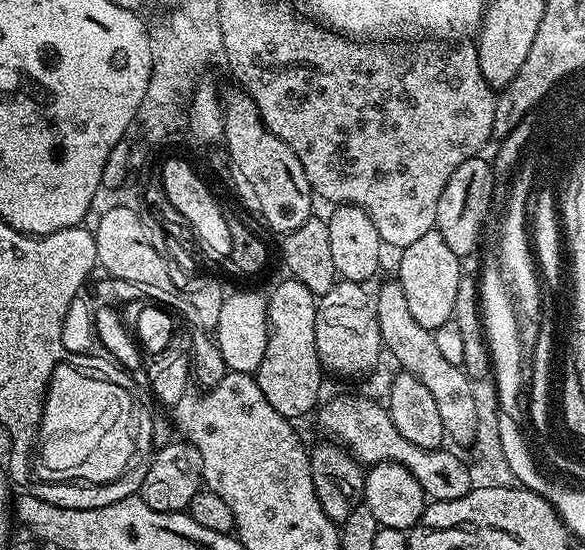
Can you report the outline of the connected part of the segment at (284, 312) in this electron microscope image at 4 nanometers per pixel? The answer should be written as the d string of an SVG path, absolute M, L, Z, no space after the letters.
M285 277L285 280L273 292L268 292L267 300L269 336L267 337L266 352L263 353L262 363L255 372L255 378L259 389L263 389L263 397L267 397L267 401L271 401L273 408L284 419L297 421L300 415L307 414L309 410L312 412L322 398L321 375L323 376L323 368L319 353L316 352L315 343L318 296L313 295L311 289L307 289L307 285L303 285L298 279Z

